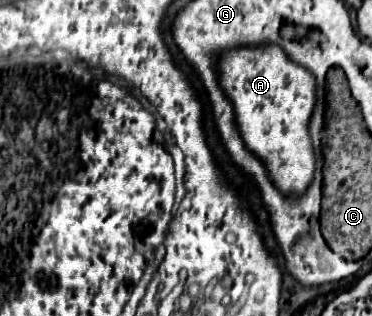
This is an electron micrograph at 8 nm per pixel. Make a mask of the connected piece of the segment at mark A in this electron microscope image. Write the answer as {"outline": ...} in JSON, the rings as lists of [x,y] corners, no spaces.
{"outline":[[[245,46],[245,50],[229,50],[229,54],[221,54],[217,60],[217,74],[221,90],[225,90],[227,98],[233,102],[235,124],[247,150],[263,162],[273,186],[283,196],[301,198],[315,174],[315,150],[309,138],[309,122],[313,106],[317,104],[317,82],[313,74],[303,66],[289,62],[279,46]]]}

